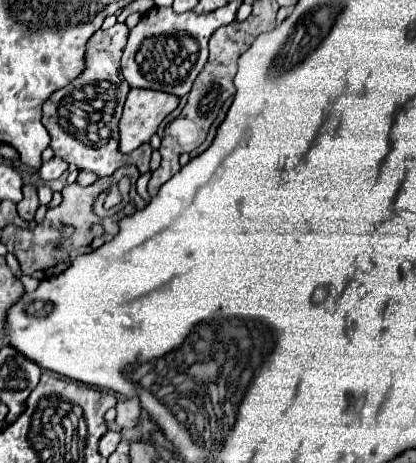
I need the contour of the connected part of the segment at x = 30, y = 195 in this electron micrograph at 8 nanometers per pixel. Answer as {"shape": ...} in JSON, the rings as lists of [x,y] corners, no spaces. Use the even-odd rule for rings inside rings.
{"shape":[[[25,185],[23,187],[23,199],[17,203],[17,211],[25,221],[33,221],[35,211],[39,207],[39,197],[37,197],[37,189],[33,185]]]}

